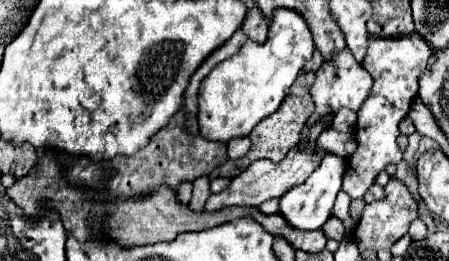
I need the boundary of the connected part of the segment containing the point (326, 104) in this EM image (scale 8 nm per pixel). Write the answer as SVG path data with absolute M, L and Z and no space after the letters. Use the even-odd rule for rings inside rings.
M347 48L337 52L331 62L323 62L323 66L315 74L317 74L317 80L315 80L315 84L311 88L311 94L313 94L313 100L315 100L317 108L315 108L315 114L311 116L311 120L305 124L305 128L301 132L301 142L309 134L309 128L311 128L313 120L317 116L323 116L327 112L339 112L341 108L349 108L353 112L359 112L361 104L365 102L365 98L367 98L367 94L371 90L371 76L369 76L369 72L359 62L355 62L355 58L351 56L351 52Z

